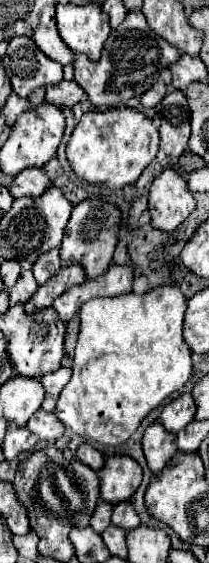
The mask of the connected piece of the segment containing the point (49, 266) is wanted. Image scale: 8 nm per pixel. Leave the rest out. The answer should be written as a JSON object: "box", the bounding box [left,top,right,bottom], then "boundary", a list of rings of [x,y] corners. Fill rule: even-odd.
{"box":[33,249,61,285],"boundary":[[[53,249],[49,253],[45,253],[35,265],[33,265],[33,275],[37,279],[37,285],[43,285],[51,275],[57,273],[57,269],[61,269],[61,259],[59,259],[59,251]]]}

